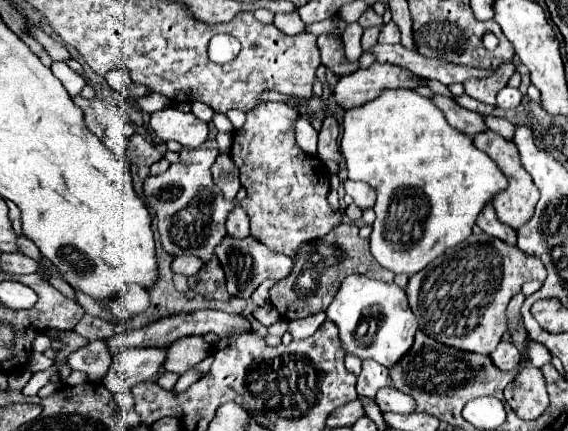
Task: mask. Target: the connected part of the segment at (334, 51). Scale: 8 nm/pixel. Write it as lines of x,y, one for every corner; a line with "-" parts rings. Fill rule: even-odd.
320,35
318,37
318,47
320,47
320,53
322,53
322,63
326,67
330,67
338,77
358,69
358,63
346,63
344,45
342,45
340,37

